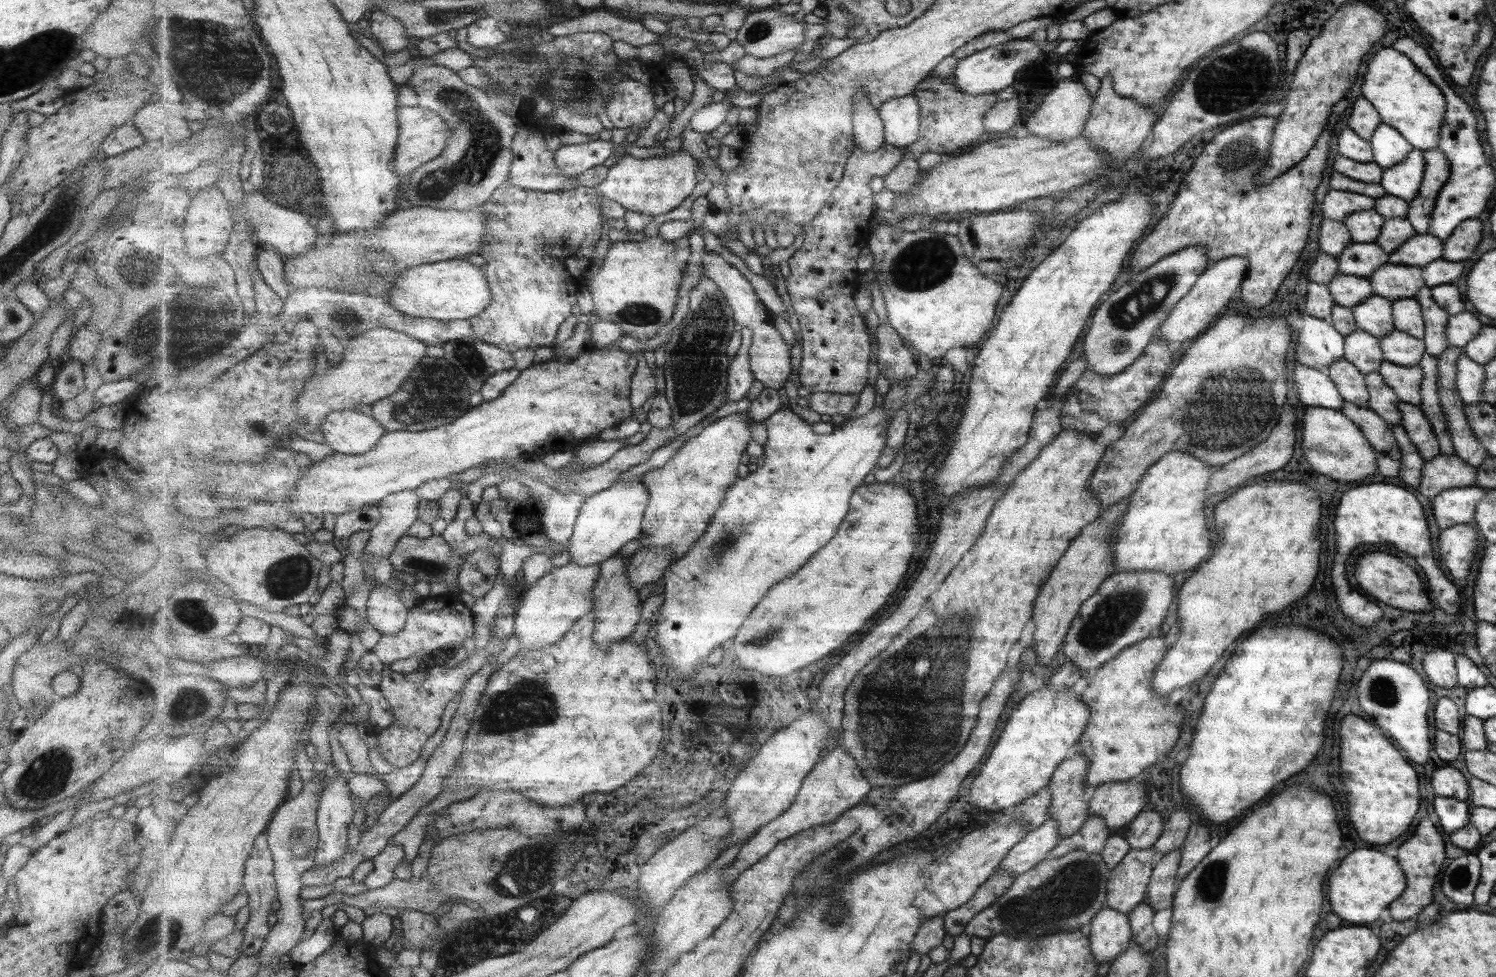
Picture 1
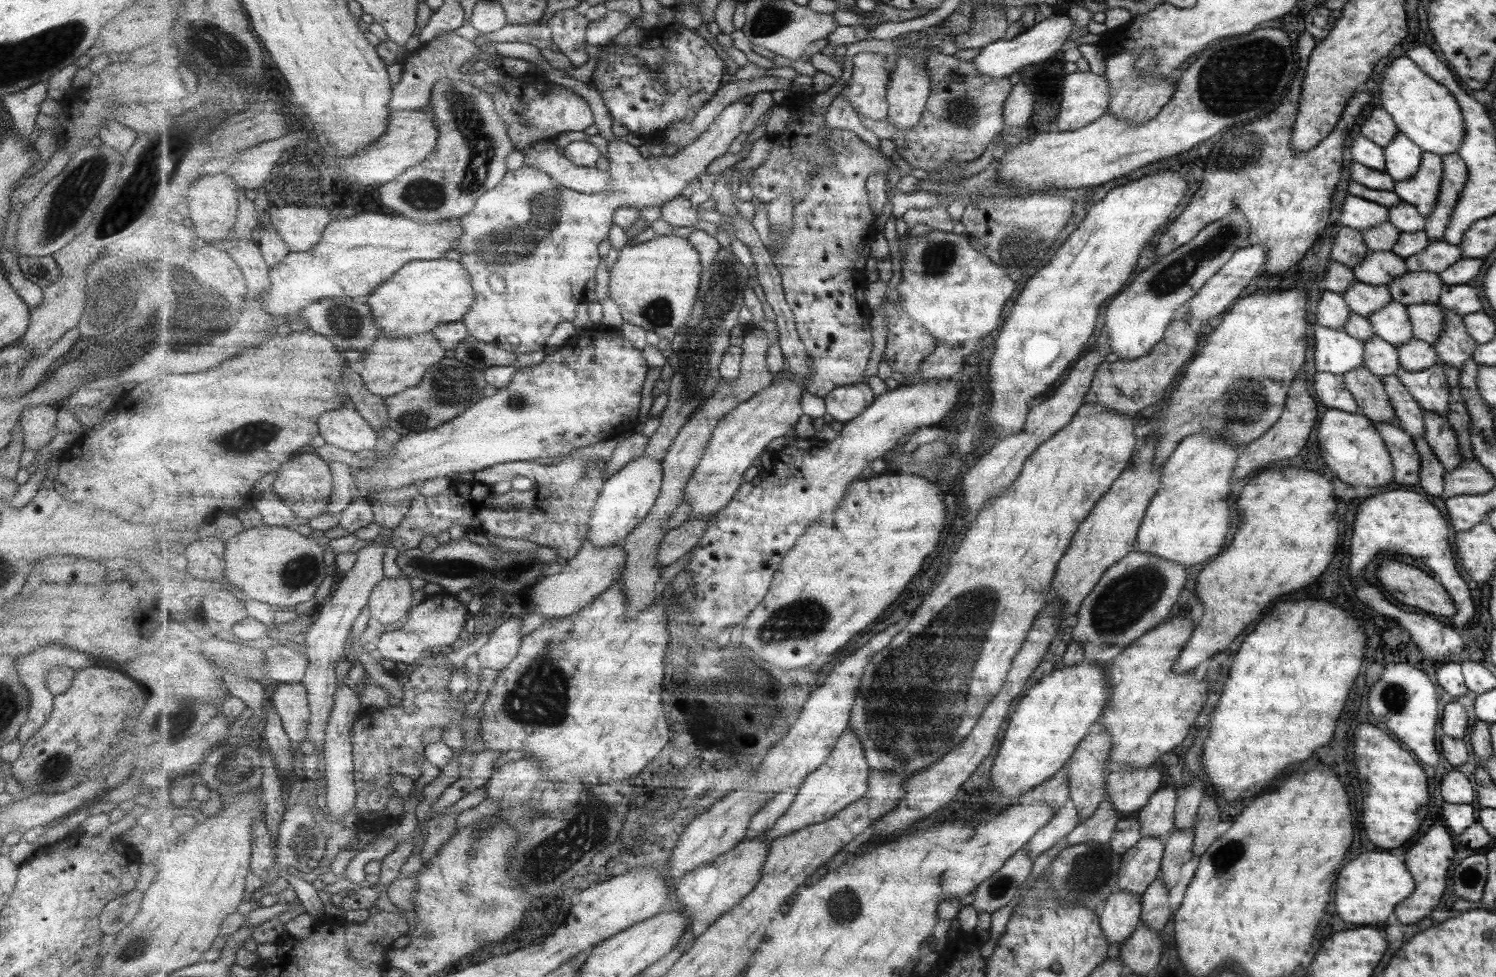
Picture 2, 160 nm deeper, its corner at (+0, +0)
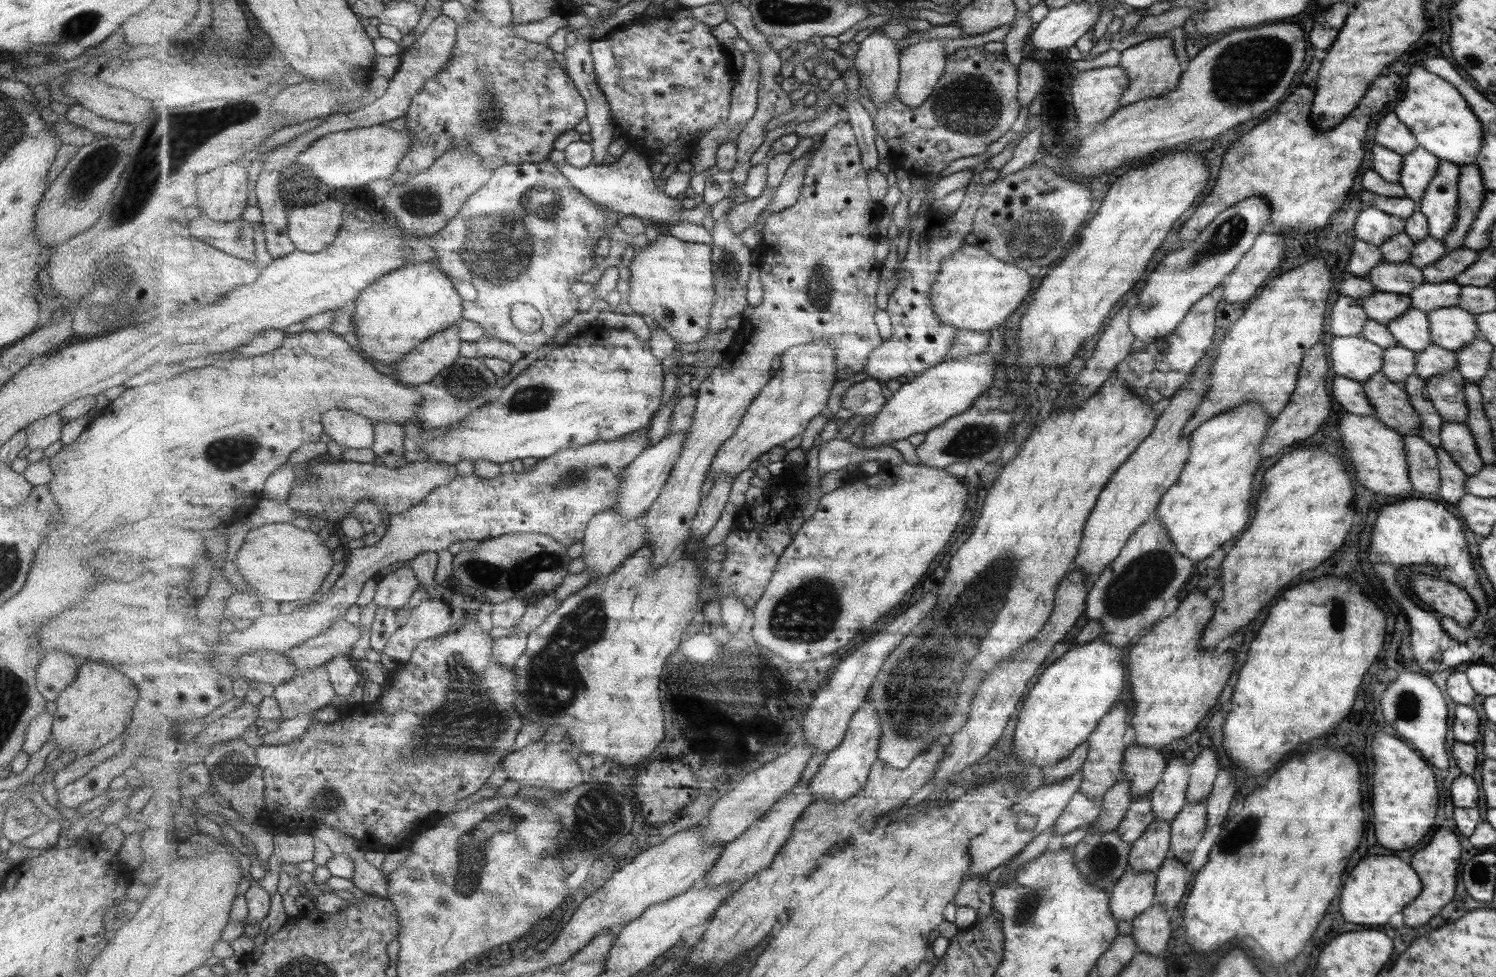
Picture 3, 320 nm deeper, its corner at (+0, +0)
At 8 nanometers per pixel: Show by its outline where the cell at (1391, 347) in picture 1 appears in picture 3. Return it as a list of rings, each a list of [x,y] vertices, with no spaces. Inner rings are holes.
[[[1430,344],[1423,352],[1416,353],[1415,373],[1424,380],[1457,368],[1458,362],[1454,351]]]

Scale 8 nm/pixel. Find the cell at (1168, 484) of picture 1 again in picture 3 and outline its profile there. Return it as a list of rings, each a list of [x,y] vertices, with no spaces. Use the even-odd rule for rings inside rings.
[[[1245,403],[1244,405],[1230,408],[1225,412],[1216,414],[1202,422],[1190,434],[1192,446],[1190,456],[1178,480],[1167,489],[1156,507],[1155,518],[1167,530],[1175,550],[1185,555],[1189,560],[1197,562],[1207,558],[1213,550],[1217,550],[1223,542],[1231,540],[1239,534],[1247,520],[1249,520],[1249,506],[1251,506],[1251,484],[1255,472],[1261,464],[1259,445],[1270,425],[1270,416],[1262,409],[1259,403]]]

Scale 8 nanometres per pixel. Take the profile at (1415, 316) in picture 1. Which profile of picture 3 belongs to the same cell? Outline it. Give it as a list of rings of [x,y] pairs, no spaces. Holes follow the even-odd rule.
[[[1458,306],[1425,312],[1430,320],[1431,344],[1455,351],[1466,348],[1478,334],[1476,315]]]

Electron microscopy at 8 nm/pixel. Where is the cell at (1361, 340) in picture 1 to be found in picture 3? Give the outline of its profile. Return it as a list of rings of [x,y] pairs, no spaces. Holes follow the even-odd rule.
[[[1406,347],[1385,348],[1382,354],[1381,374],[1396,384],[1403,384],[1416,370],[1416,353]]]

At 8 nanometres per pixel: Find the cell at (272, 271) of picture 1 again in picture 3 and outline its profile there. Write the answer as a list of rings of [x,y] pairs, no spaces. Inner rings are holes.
[[[259,172],[255,185],[256,198],[261,210],[267,250],[274,259],[278,259],[298,248],[290,237],[290,216],[281,198],[281,172]]]

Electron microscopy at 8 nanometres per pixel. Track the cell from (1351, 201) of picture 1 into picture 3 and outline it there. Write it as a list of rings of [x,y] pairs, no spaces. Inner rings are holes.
[[[1362,208],[1354,222],[1355,239],[1381,246],[1392,236],[1404,232],[1404,222],[1376,208]]]

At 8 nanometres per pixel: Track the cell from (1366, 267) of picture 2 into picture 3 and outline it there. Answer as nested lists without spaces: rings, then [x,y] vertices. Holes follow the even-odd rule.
[[[1382,261],[1369,271],[1367,280],[1379,292],[1408,295],[1416,286],[1424,283],[1424,274],[1408,262],[1391,264]]]

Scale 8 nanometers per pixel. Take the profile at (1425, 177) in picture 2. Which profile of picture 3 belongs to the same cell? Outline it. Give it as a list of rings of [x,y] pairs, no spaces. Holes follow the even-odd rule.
[[[1440,159],[1431,183],[1423,191],[1417,208],[1426,218],[1428,235],[1439,241],[1454,227],[1458,209],[1457,179],[1460,173],[1458,165]]]

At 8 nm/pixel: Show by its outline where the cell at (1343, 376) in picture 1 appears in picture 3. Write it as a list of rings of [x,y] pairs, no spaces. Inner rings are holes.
[[[1381,372],[1361,384],[1368,401],[1374,406],[1376,419],[1402,436],[1418,436],[1420,418],[1401,385],[1386,379]]]

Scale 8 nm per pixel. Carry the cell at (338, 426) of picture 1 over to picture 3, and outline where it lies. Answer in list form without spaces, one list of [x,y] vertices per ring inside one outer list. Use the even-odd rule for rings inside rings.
[[[345,409],[322,414],[324,432],[335,442],[348,448],[371,448],[376,439],[374,421]]]

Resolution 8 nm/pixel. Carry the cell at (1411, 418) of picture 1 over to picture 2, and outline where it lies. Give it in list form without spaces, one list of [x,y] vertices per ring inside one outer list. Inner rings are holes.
[[[1424,411],[1425,442],[1430,444],[1433,454],[1446,472],[1455,470],[1464,458],[1459,450],[1459,442],[1448,420],[1442,415]]]

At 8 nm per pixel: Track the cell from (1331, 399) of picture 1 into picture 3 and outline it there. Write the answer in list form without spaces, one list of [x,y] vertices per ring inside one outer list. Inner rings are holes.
[[[1331,375],[1331,398],[1337,401],[1342,410],[1355,415],[1369,416],[1375,413],[1360,382],[1337,375]]]

